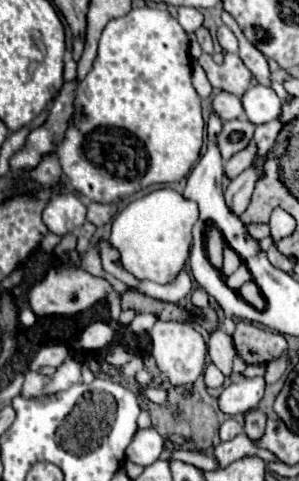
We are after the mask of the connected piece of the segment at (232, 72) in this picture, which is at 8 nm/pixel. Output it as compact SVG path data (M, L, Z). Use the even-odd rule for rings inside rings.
M202 54L198 62L204 68L210 84L216 88L222 88L230 94L242 96L246 92L246 88L250 86L252 74L244 66L244 62L238 58L238 54L226 54L222 66L218 66L212 60L212 56L208 56L208 54Z

